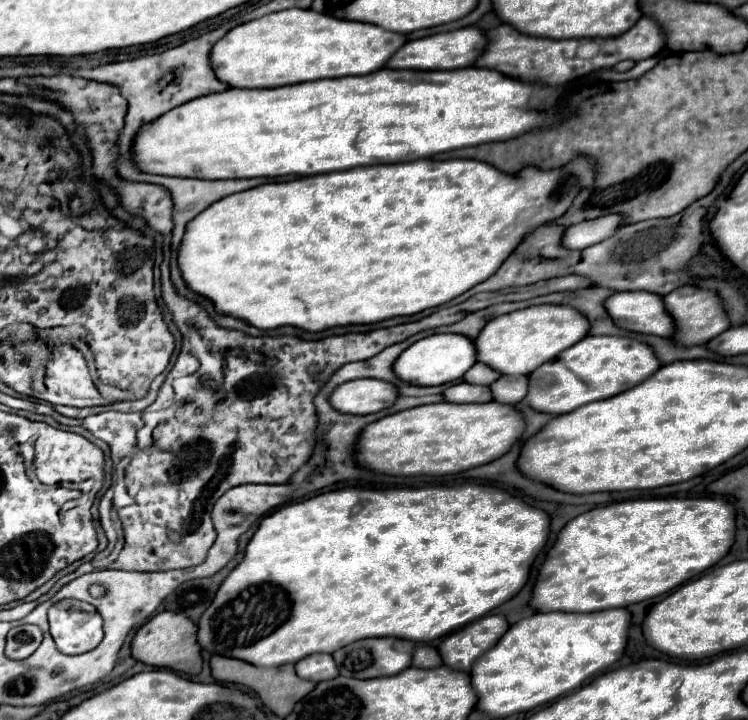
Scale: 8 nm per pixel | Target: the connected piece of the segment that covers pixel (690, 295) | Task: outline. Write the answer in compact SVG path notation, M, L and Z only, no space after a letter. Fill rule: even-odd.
M684 285L684 287L678 287L676 291L664 295L662 301L676 325L676 333L670 337L674 345L680 345L680 347L706 345L710 339L714 339L716 335L720 335L722 331L726 331L730 327L730 321L720 305L720 299L712 291Z

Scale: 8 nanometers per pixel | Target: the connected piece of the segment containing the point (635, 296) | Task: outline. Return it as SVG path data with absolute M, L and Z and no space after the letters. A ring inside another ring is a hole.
M646 291L614 293L604 301L604 309L614 325L624 331L668 337L672 335L672 321L660 307L660 295Z

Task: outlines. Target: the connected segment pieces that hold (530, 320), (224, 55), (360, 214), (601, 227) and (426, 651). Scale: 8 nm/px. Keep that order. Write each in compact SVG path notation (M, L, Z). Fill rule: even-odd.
M536 305L522 311L494 317L474 339L476 359L494 367L500 375L530 375L542 363L556 359L560 351L572 347L588 335L588 319L568 305Z
M284 9L260 19L242 23L230 29L210 51L210 67L218 81L236 89L256 89L256 87L282 87L316 79L334 79L346 75L368 75L384 67L384 63L404 45L406 37L400 33L384 31L378 25L332 19L320 15L312 9Z
M584 157L574 159L568 167L562 167L560 171L536 171L536 167L528 167L528 171L520 175L520 179L512 179L512 175L504 175L502 171L496 171L496 167L476 159L446 159L446 161L418 159L410 163L354 167L340 173L336 171L336 173L300 177L300 179L284 181L284 183L264 183L254 189L228 195L212 203L212 207L206 207L194 219L190 219L178 249L178 267L186 285L194 293L210 299L218 313L242 319L248 325L254 325L256 329L268 331L268 329L292 325L292 327L316 333L316 331L342 327L342 325L378 323L384 319L416 315L424 309L444 305L452 301L454 297L462 295L464 291L472 289L476 283L482 283L484 279L488 279L488 275L494 275L500 269L500 263L504 263L512 247L516 247L516 243L520 243L520 239L524 239L524 235L528 235L532 227L542 227L550 223L550 219L560 217L564 211L568 211L578 191L592 183L594 183L594 167Z
M604 215L600 219L590 219L584 223L576 223L572 227L566 227L562 233L562 247L566 249L584 249L592 243L604 241L612 231L616 231L620 223L616 223L616 215Z
M418 645L414 649L414 657L412 657L412 665L418 669L434 669L438 665L442 665L442 659L438 655L438 651L430 645Z

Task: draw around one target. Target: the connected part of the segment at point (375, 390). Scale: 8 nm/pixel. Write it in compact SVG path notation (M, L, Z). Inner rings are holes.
M356 379L338 385L330 395L330 405L348 415L368 415L390 407L396 401L396 389L378 379Z

